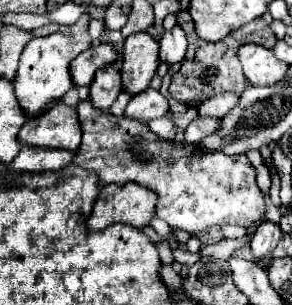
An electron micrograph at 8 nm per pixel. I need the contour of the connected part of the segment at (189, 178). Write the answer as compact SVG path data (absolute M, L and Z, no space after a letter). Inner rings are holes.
M80 101L76 109L82 125L82 145L74 163L96 171L100 175L100 185L124 185L134 181L150 187L158 195L156 215L172 229L198 235L212 227L252 227L266 219L266 203L256 185L256 169L246 155L212 151L212 155L204 155L204 159L192 159L192 145L164 141L152 133L146 123L100 111L92 107L92 101Z

